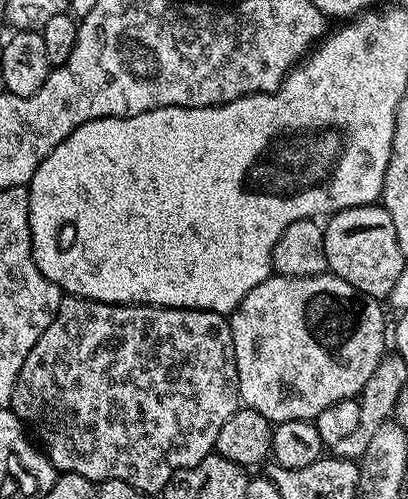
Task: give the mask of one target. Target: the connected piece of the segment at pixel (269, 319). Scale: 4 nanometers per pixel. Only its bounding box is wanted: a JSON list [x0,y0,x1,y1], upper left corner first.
[230,274,386,425]

